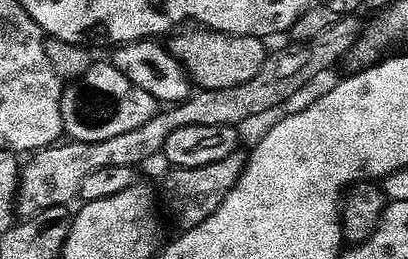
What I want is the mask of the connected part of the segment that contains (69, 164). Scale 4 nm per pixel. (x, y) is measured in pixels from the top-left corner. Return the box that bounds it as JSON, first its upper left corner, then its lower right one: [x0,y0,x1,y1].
[16,16,363,215]

